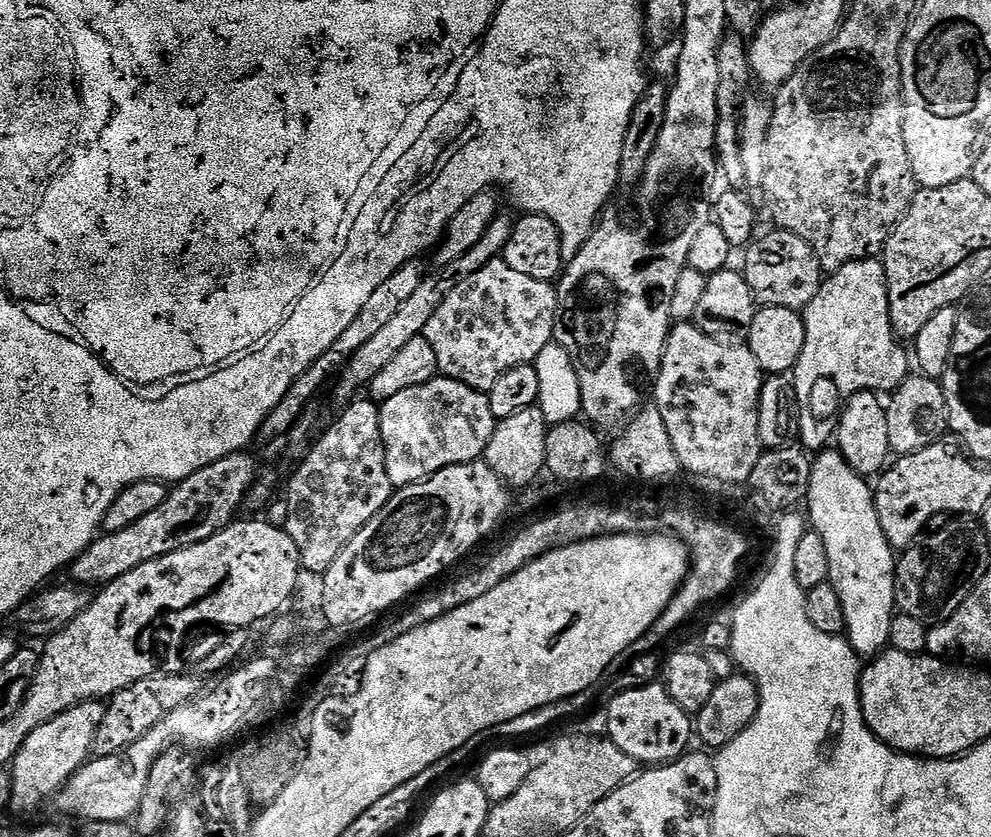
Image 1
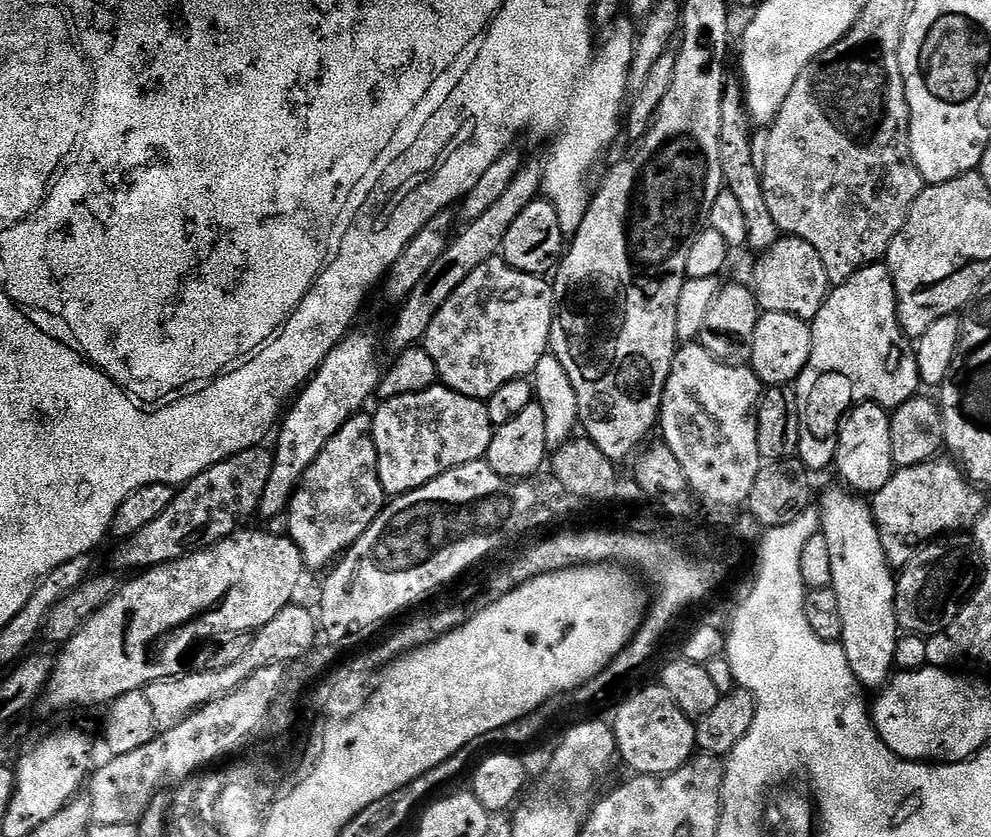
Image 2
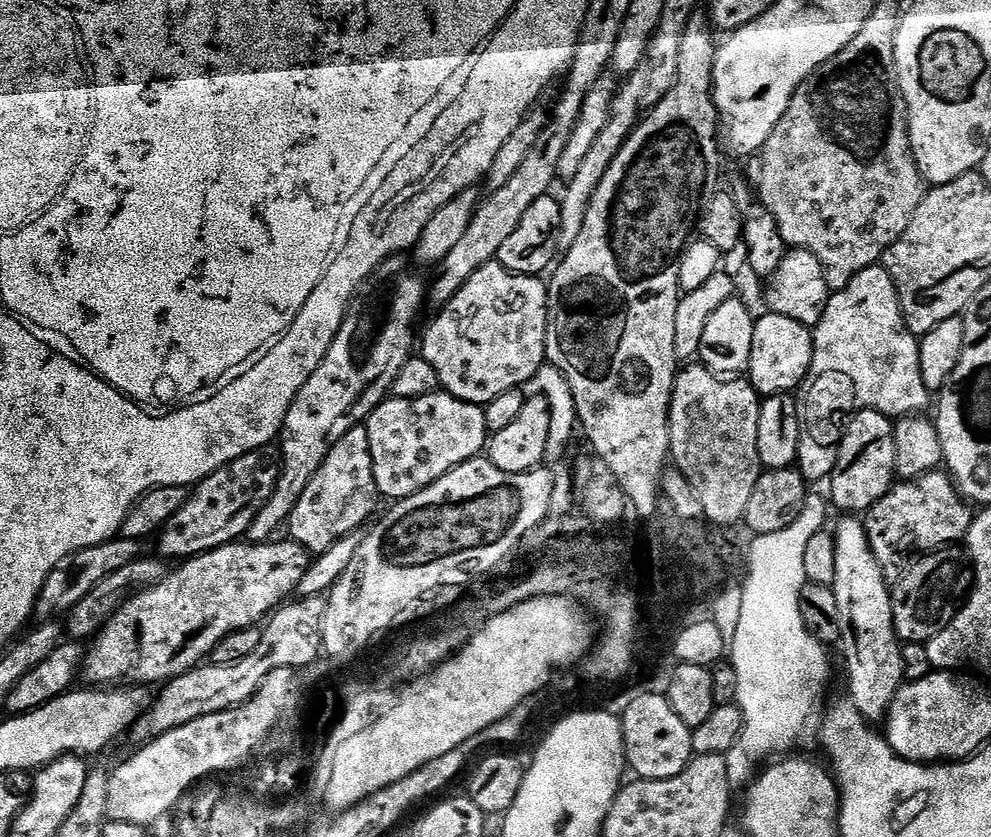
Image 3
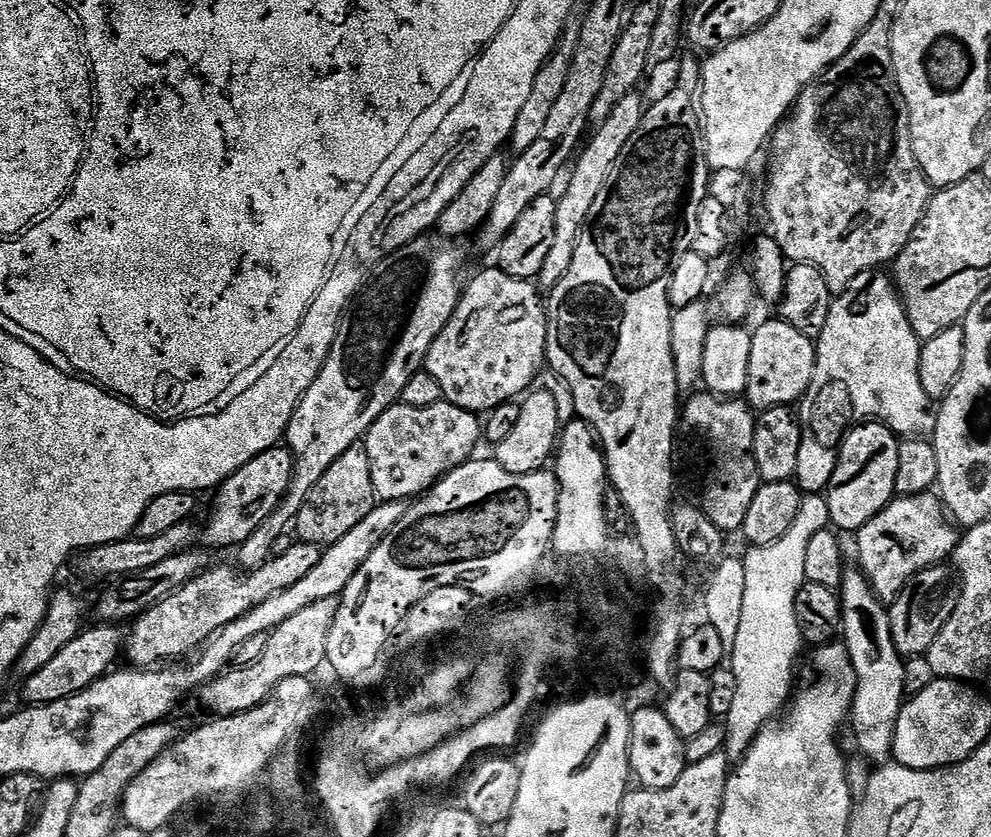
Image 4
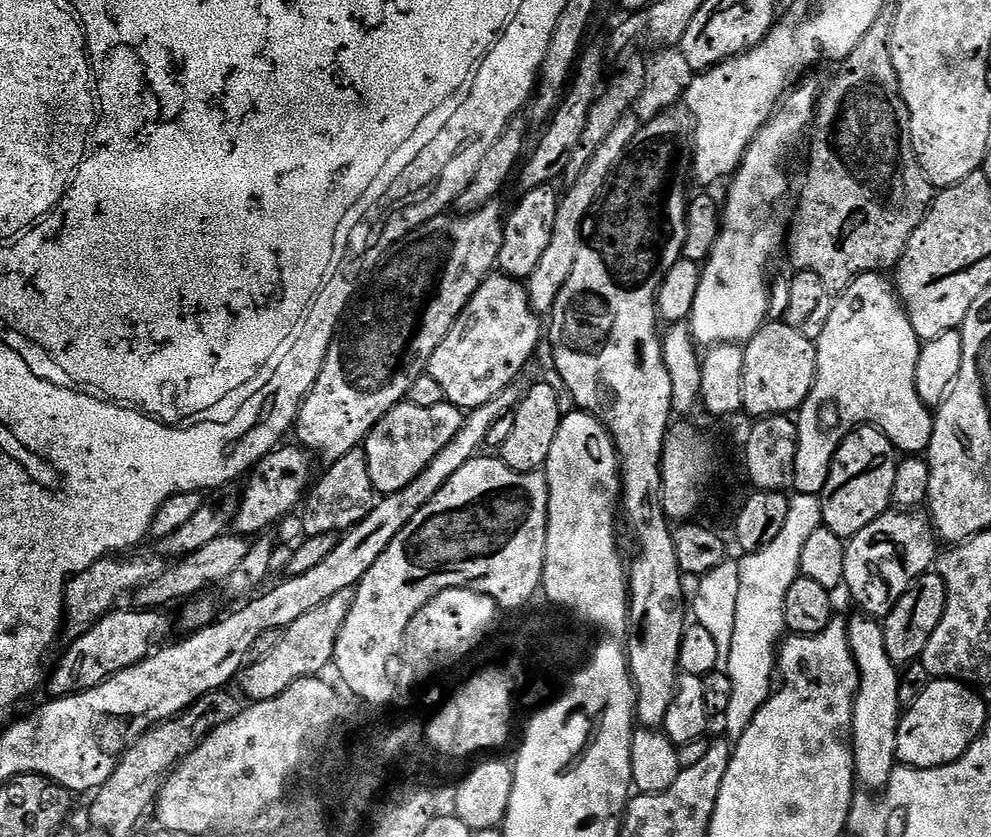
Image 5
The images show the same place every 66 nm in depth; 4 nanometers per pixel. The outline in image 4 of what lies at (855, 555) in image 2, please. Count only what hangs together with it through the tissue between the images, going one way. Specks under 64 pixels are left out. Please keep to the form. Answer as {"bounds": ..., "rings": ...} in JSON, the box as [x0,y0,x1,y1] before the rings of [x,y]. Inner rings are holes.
{"bounds":[838,566,906,762],"rings":[[[852,566],[844,573],[844,580],[838,589],[840,605],[842,606],[842,643],[848,649],[850,662],[854,666],[856,675],[856,693],[850,713],[850,728],[856,731],[856,744],[872,760],[884,762],[892,756],[892,743],[898,726],[898,714],[904,705],[906,693],[904,691],[904,662],[905,657],[898,654],[894,646],[894,638],[890,634],[890,618],[885,601],[876,594],[872,583],[864,577],[859,567]]]}

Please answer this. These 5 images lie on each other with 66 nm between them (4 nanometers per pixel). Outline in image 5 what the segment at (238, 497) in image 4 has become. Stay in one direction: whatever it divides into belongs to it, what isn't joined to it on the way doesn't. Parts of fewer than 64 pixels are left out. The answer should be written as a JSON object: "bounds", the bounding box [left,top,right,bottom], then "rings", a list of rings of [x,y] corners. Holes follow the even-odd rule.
{"bounds":[234,442,314,538],"rings":[[[296,442],[291,443],[277,446],[260,457],[247,477],[248,485],[246,483],[243,485],[234,523],[235,531],[239,535],[245,538],[259,537],[269,531],[268,527],[271,524],[278,523],[283,516],[290,515],[295,508],[297,511],[303,505],[314,480],[313,457],[307,448]]]}

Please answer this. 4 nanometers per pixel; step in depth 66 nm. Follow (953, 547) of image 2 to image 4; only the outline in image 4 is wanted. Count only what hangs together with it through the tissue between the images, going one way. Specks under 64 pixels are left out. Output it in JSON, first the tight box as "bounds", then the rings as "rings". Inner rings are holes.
{"bounds":[888,563,960,658],"rings":[[[947,563],[931,564],[929,568],[924,568],[904,583],[904,588],[895,600],[891,601],[888,608],[890,634],[894,638],[894,646],[900,656],[905,658],[923,656],[930,650],[930,646],[934,646],[934,638],[938,638],[938,634],[942,634],[942,626],[950,618],[950,614],[954,614],[956,603],[960,601],[960,585],[957,573]]]}

